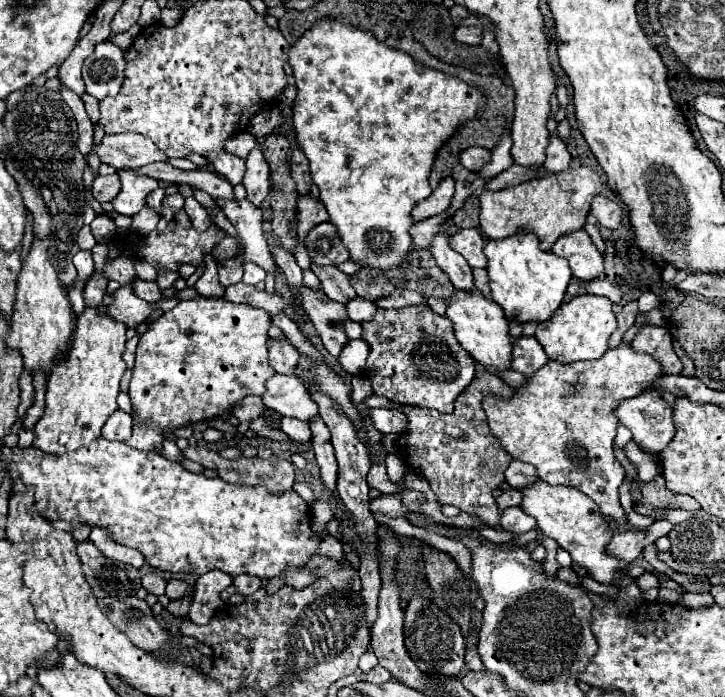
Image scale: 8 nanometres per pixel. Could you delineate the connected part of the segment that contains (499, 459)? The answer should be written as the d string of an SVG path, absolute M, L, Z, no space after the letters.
M484 371L456 399L454 413L444 415L434 409L408 407L404 413L408 415L410 431L398 437L396 451L406 465L428 479L442 505L456 505L460 511L484 519L488 527L500 529L502 511L498 509L492 491L504 481L504 471L513 459L488 427L482 409L482 399L488 393L508 397L512 395L512 389L500 377Z

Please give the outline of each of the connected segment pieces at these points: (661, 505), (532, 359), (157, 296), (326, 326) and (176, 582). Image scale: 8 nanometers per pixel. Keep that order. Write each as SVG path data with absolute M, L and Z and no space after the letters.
M658 475L650 483L642 483L642 499L634 503L634 511L640 515L648 515L652 519L662 519L654 511L656 509L686 509L696 511L700 509L700 503L688 495L676 495L674 491L666 489L664 477Z
M518 337L512 341L514 349L512 349L512 363L510 367L514 371L520 371L524 375L532 375L538 367L542 367L548 361L548 355L544 353L544 349L540 347L536 337Z
M138 279L138 281L134 283L132 289L134 289L134 293L136 293L140 299L150 301L150 303L156 303L156 301L162 299L162 291L160 291L160 287L158 287L156 283L150 283L150 281L142 281L142 279Z
M300 287L296 297L302 301L302 309L308 313L310 321L314 323L318 337L322 339L326 351L338 359L340 351L344 349L344 343L348 343L344 321L348 319L346 305L332 303L324 291L312 291L310 287Z
M170 579L170 581L166 583L166 595L168 595L168 599L172 599L172 601L184 597L188 591L190 591L188 585L186 585L184 581L180 581L180 579Z

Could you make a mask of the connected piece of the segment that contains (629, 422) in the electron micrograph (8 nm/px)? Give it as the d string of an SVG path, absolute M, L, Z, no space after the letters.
M644 391L632 399L620 401L616 417L632 431L632 441L652 455L658 455L674 435L672 407L656 395L656 391Z

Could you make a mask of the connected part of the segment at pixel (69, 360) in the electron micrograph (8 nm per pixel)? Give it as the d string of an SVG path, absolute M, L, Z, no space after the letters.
M86 307L84 313L76 319L76 329L72 335L70 349L64 357L64 363L58 363L54 371L48 377L48 389L46 389L46 409L42 419L34 427L34 447L48 453L48 455L62 455L68 451L68 447L80 449L88 443L96 441L100 437L100 429L106 423L108 415L118 409L116 397L118 397L118 385L126 371L126 365L122 361L126 343L126 327L122 323L116 323L106 313L100 315L98 307Z

